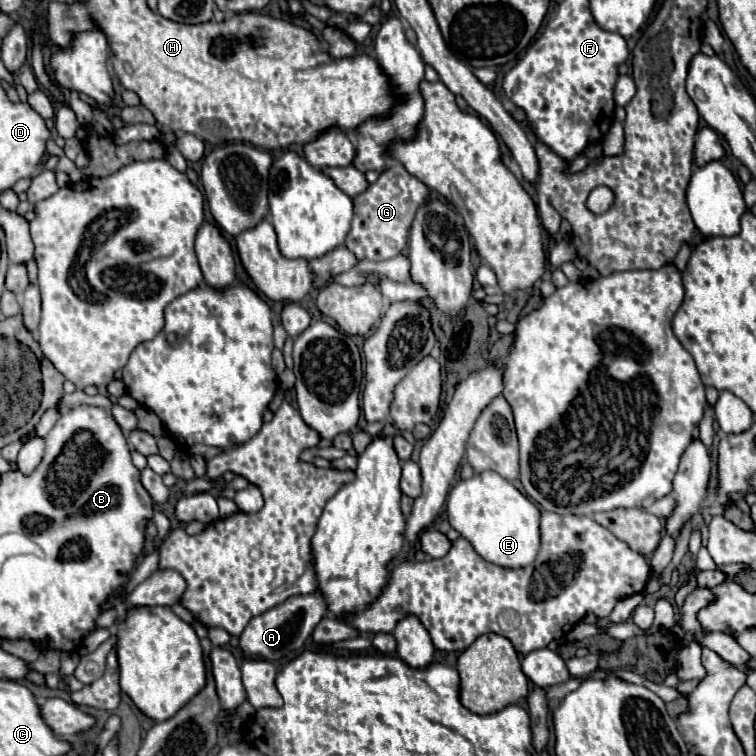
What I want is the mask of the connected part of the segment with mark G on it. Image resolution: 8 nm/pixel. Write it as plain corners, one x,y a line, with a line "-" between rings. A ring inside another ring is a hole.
393,160
389,166
391,168
381,172
375,184
369,184
365,192
353,198
355,216
351,232
345,238
345,248
351,250
357,260
381,262
405,252
413,216
429,196
429,188
419,178
409,174
401,162

